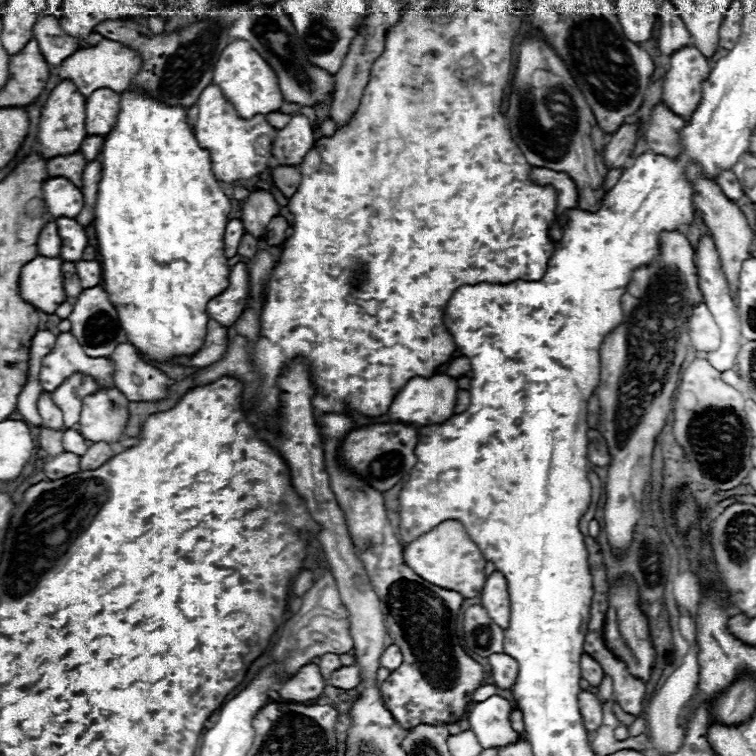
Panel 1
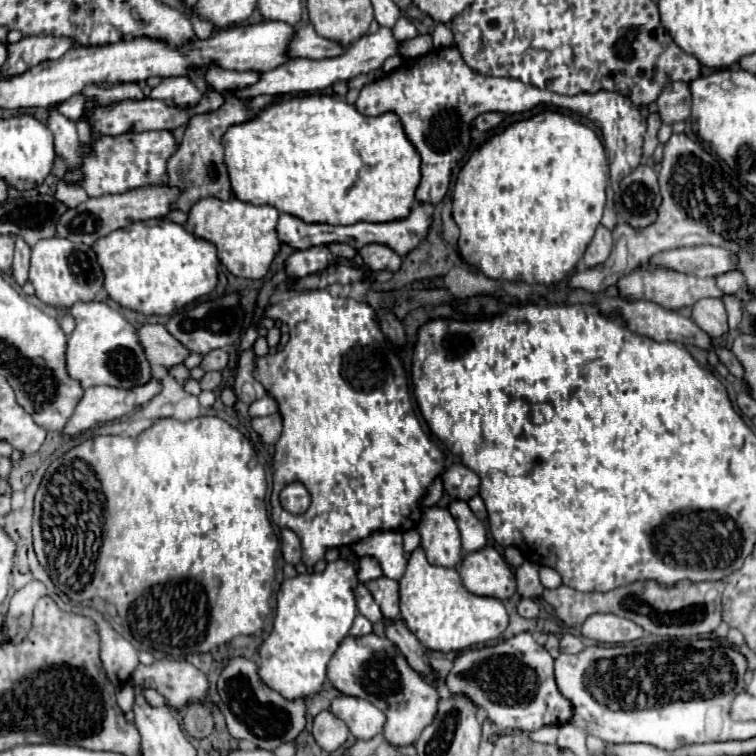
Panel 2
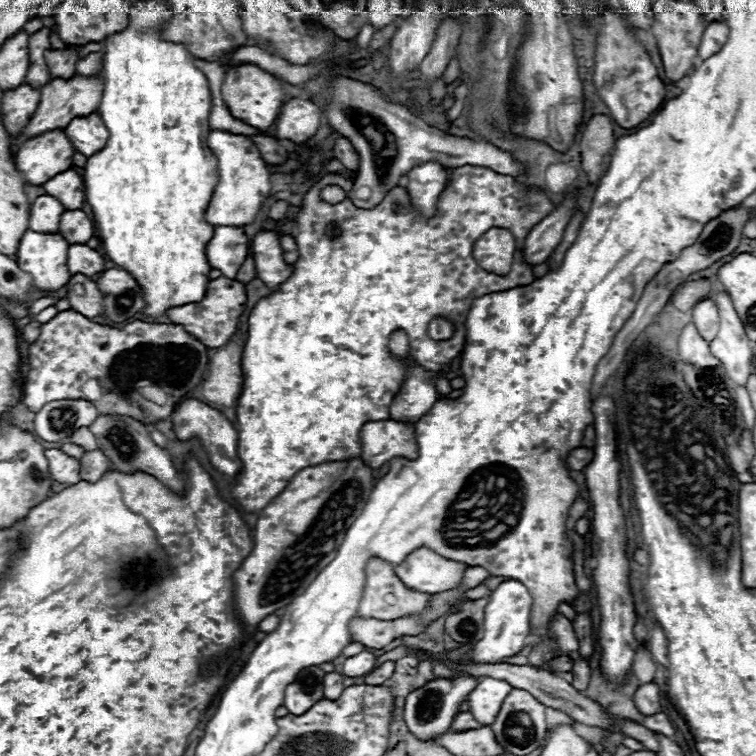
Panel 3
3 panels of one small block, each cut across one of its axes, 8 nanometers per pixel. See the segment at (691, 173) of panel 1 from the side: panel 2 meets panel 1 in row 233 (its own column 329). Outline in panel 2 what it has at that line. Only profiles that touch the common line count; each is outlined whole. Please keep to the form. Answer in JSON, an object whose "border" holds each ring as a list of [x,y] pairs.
{"border":[[[322,710],[314,718],[314,730],[312,732],[314,732],[318,746],[324,748],[326,752],[334,752],[334,750],[342,748],[350,738],[348,726],[340,718],[336,718],[330,710]]]}

